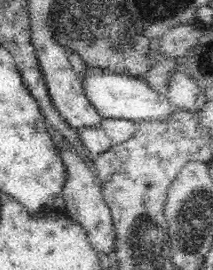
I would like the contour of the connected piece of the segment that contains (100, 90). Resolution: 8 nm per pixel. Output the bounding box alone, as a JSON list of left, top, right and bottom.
[82,69,175,124]

